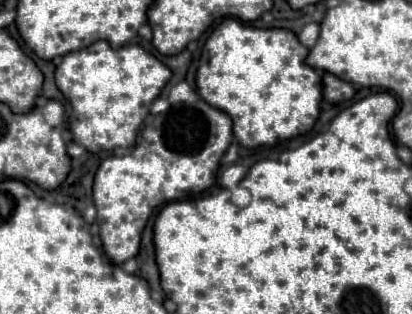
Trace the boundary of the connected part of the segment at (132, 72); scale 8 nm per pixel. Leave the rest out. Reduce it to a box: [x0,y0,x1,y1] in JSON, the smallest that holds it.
[54,41,170,151]

